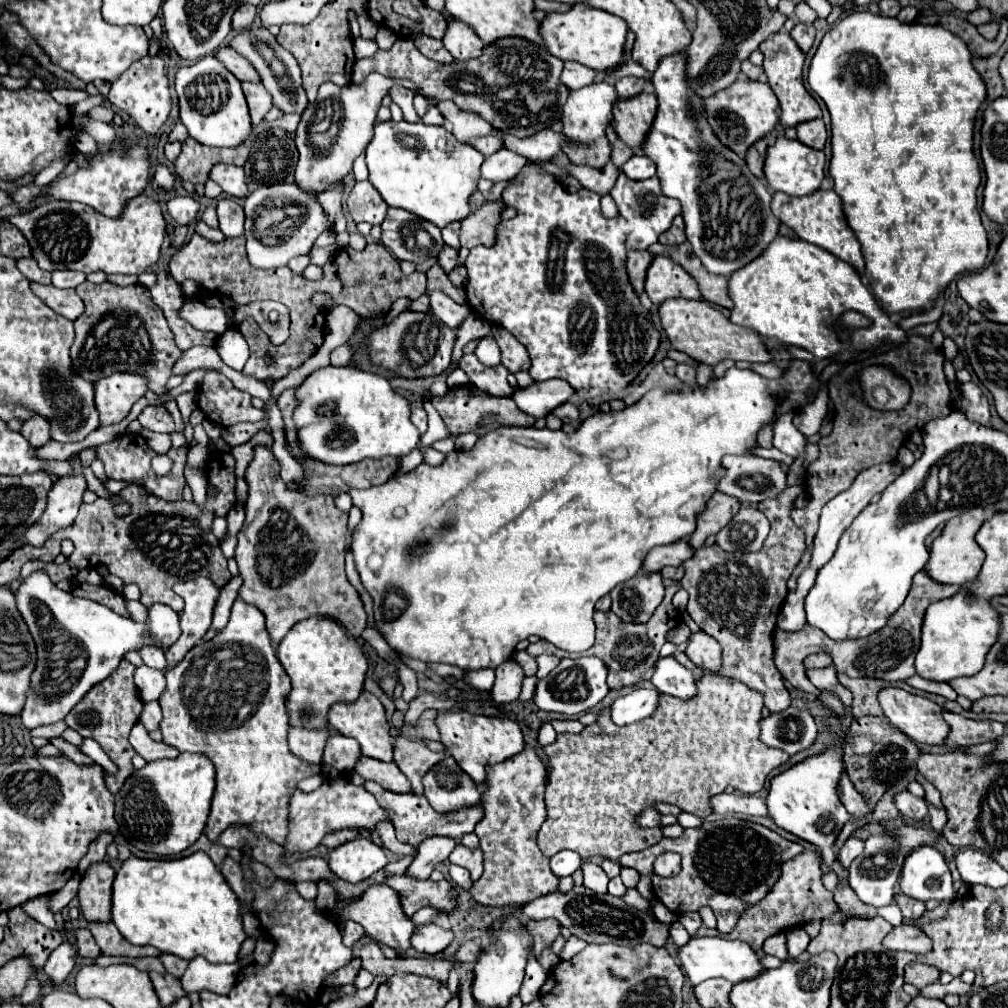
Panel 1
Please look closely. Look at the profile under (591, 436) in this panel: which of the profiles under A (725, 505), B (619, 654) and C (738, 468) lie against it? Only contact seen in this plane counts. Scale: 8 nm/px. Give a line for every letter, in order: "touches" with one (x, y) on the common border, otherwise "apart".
A: touches (698, 513)
B: touches (594, 631)
C: touches (723, 468)

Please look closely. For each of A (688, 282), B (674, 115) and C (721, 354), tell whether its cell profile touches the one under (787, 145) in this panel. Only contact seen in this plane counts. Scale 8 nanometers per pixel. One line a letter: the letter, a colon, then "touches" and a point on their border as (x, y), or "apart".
A: apart
B: touches (766, 185)
C: apart

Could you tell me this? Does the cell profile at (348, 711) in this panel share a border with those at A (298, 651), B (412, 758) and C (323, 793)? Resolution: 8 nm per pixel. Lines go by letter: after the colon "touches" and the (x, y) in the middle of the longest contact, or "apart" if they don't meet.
A: touches (339, 702)
B: touches (393, 750)
C: apart

